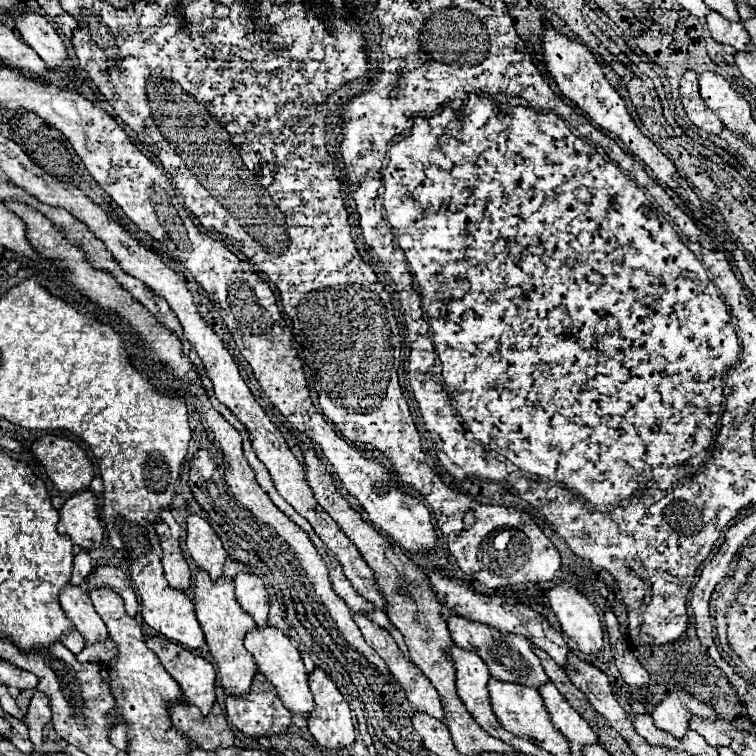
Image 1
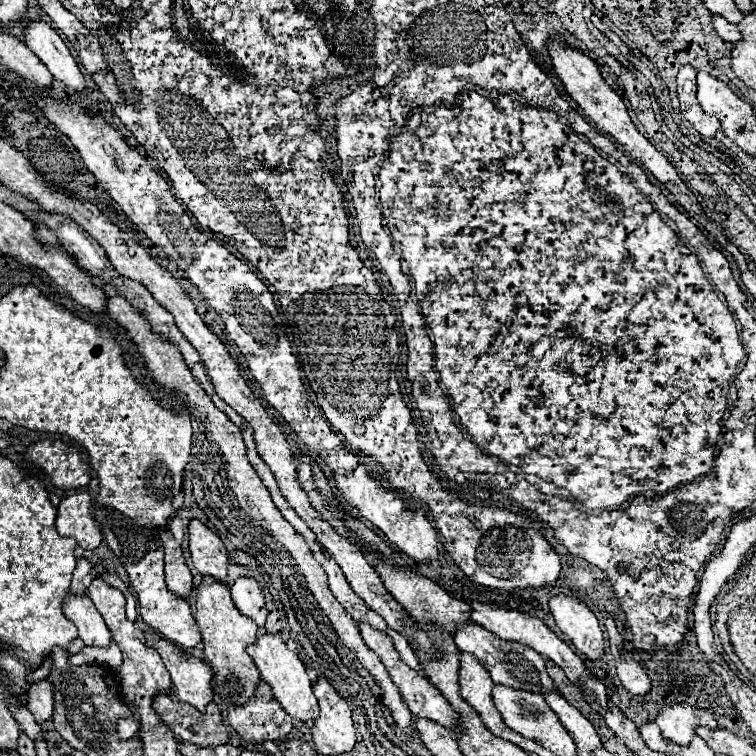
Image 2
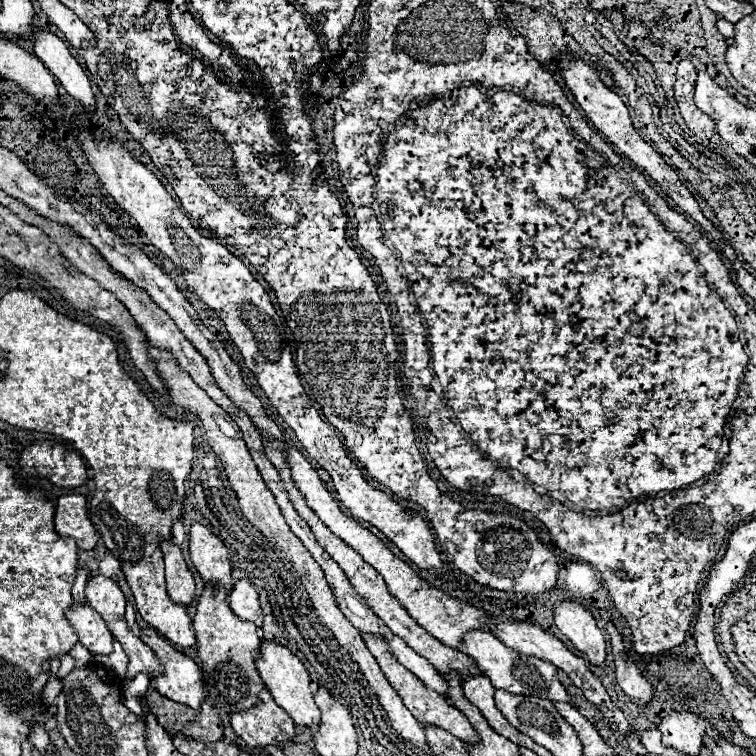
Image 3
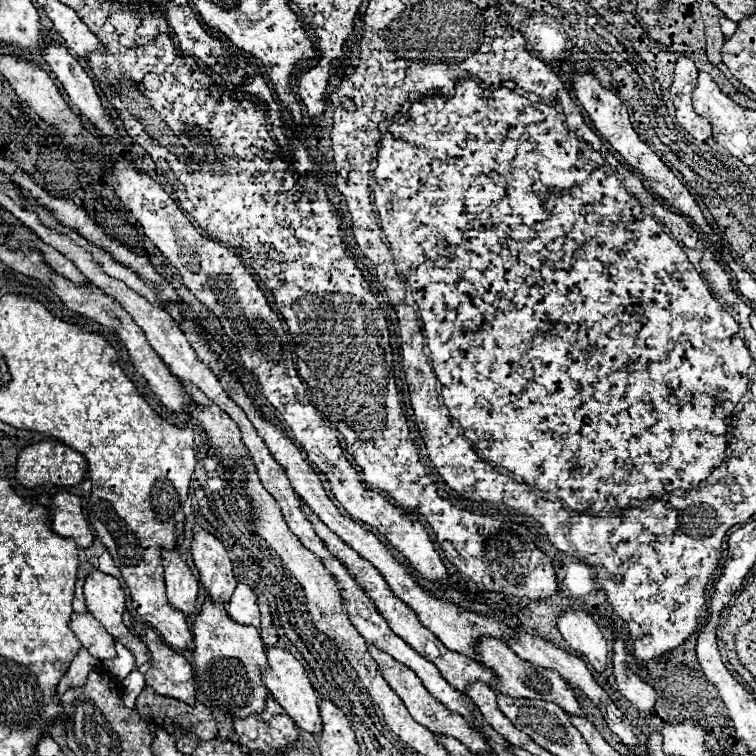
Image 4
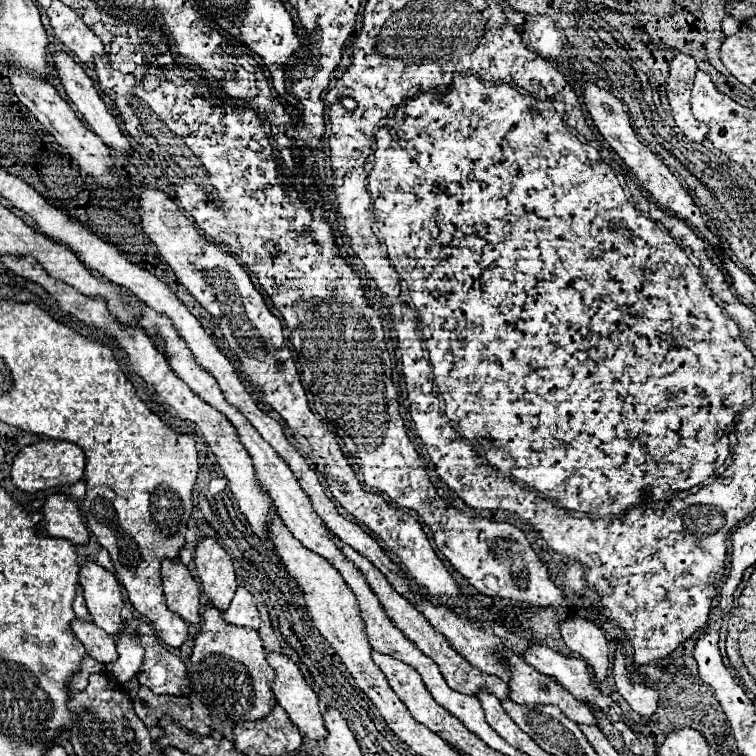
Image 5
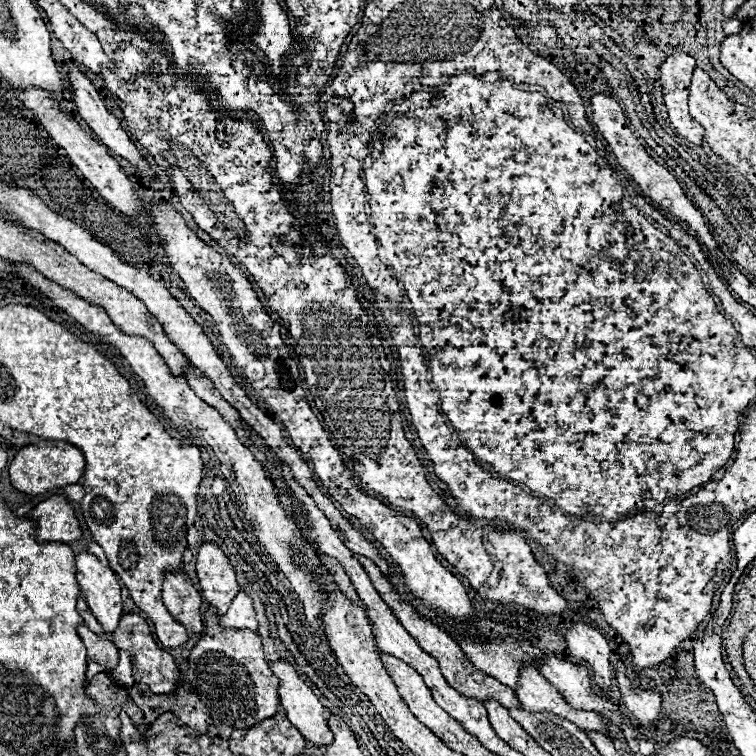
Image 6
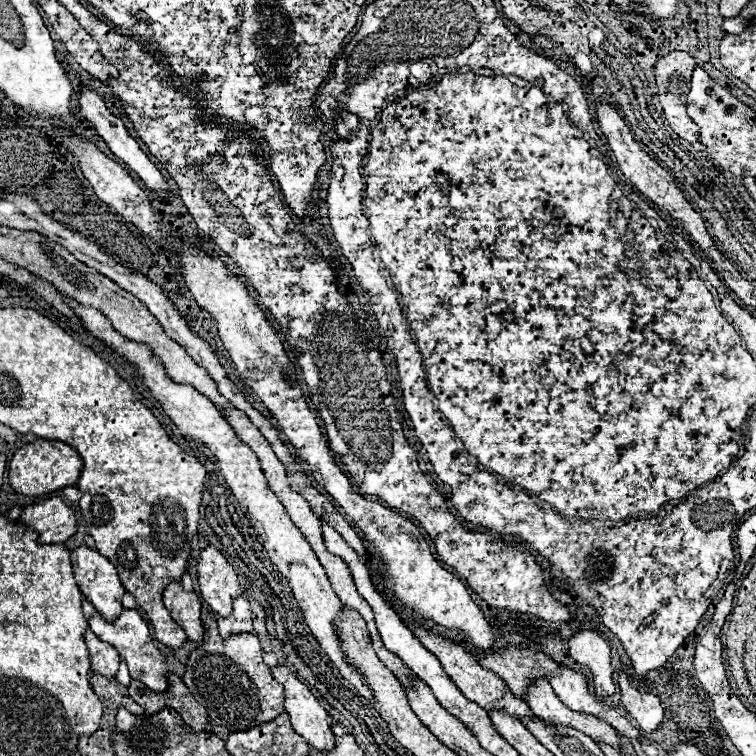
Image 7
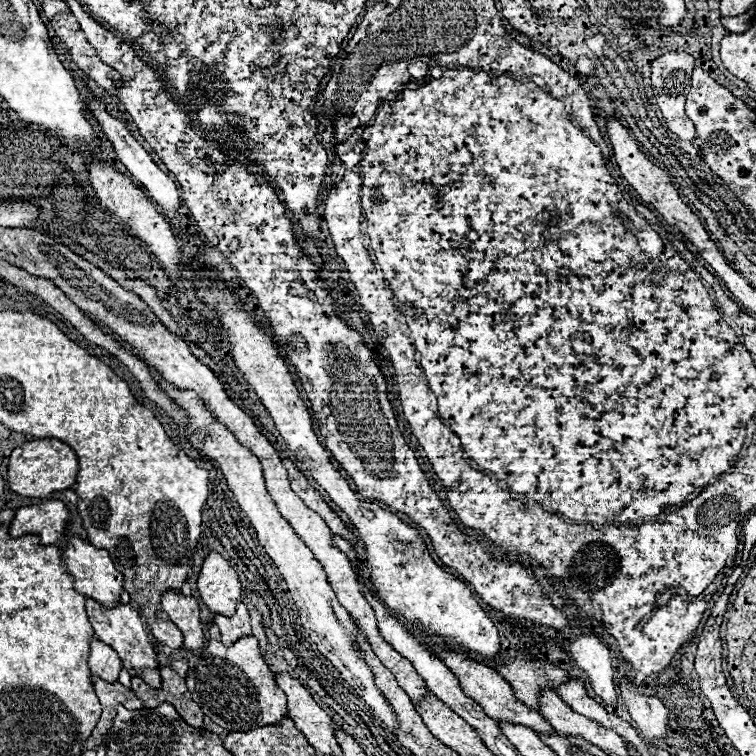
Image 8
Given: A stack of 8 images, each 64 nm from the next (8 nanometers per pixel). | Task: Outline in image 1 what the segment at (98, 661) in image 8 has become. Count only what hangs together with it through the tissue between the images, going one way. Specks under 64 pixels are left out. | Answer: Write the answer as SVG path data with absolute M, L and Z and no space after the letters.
M66 584L66 588L60 592L60 606L88 644L108 640L108 630L102 618L94 612L90 596L82 586Z

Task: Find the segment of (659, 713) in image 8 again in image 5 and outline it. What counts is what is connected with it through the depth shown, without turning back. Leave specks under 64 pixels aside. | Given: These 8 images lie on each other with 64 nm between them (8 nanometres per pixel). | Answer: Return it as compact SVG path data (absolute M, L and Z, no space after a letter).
M616 644L614 680L616 680L618 692L632 706L634 712L638 712L640 716L652 716L656 712L656 708L658 708L658 692L644 686L644 684L640 684L640 682L632 682L632 678L626 672L626 660L624 660L622 644Z

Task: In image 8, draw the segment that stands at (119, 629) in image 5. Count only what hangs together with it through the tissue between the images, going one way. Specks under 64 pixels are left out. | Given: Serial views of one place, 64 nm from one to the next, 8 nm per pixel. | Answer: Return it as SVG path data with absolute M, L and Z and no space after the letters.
M70 534L70 542L64 548L64 560L66 560L70 574L74 576L74 588L80 594L84 594L92 600L98 600L100 604L106 604L106 608L114 608L114 604L120 604L120 594L124 592L122 574L114 568L106 550L98 550L90 542L84 542Z

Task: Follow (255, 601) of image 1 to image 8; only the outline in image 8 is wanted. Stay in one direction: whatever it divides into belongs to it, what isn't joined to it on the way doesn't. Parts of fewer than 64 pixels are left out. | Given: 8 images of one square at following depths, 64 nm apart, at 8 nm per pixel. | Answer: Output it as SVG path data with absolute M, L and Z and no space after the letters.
M242 602L236 606L236 614L234 616L218 616L216 614L214 624L220 628L220 636L222 636L224 644L232 644L238 638L242 638L242 636L246 636L246 634L252 632L248 608Z

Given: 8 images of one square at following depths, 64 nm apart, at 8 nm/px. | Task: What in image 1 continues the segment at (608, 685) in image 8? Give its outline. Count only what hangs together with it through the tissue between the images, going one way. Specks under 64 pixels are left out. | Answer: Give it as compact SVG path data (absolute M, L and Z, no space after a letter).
M560 582L548 592L550 606L562 624L566 636L570 636L584 654L598 652L602 646L602 626L594 604L574 584Z

